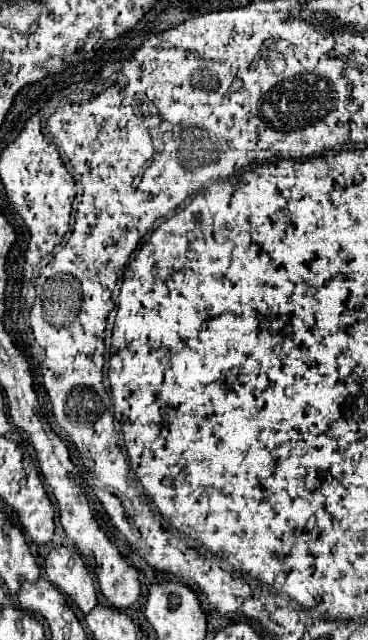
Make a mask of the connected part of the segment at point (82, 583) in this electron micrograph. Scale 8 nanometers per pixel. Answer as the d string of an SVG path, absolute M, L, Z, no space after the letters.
M65 545L51 549L45 559L45 575L85 615L97 605L93 579L89 577L85 563L75 549Z

